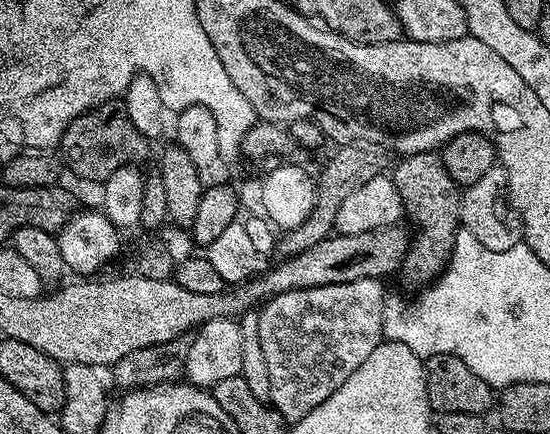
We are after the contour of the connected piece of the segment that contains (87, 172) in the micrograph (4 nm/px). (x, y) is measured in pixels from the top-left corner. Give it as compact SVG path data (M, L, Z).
M111 101L108 103L102 103L99 107L95 107L93 111L85 111L80 117L76 117L76 121L72 121L72 125L68 125L68 129L64 133L64 137L62 138L60 144L60 152L62 151L61 158L64 160L66 158L66 163L71 167L72 170L75 171L76 174L79 175L82 179L98 179L97 181L104 181L108 178L112 173L116 173L116 169L120 169L121 167L125 167L127 165L133 164L135 162L134 158L137 157L138 151L142 151L148 147L147 140L142 138L142 134L138 132L136 129L136 125L132 125L132 121L128 117L128 113L126 112L125 106L121 102Z

